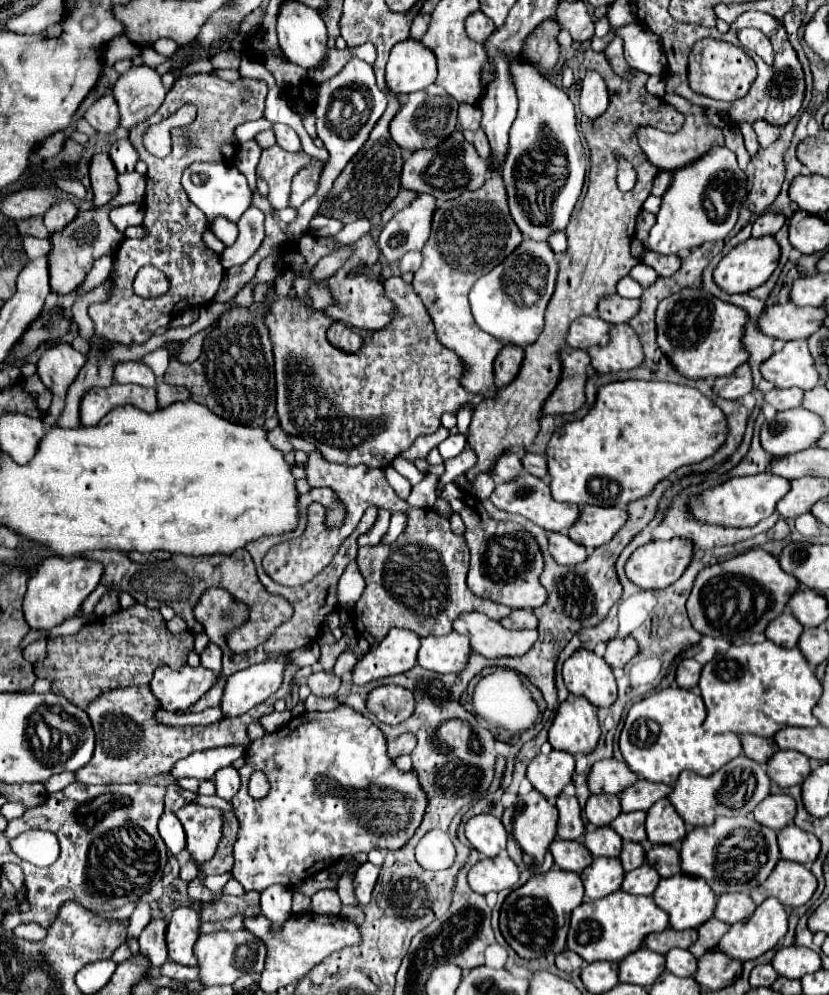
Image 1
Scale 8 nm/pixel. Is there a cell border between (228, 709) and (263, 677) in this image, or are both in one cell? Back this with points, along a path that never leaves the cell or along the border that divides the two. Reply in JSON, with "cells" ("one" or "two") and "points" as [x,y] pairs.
{"cells":"one","points":[[247,691]]}

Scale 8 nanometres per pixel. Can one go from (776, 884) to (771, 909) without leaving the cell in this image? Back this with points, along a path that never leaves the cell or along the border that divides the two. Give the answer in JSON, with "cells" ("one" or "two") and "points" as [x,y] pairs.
{"cells":"two","points":[[756,906],[761,905],[761,903],[764,903],[768,898],[778,899],[785,906]]}

